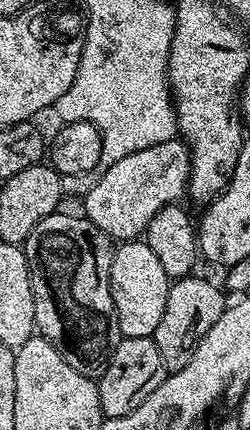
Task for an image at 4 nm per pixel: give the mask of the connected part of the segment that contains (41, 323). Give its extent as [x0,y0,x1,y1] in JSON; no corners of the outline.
[22,212,116,379]

